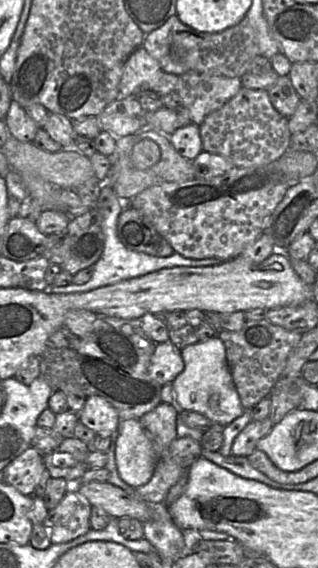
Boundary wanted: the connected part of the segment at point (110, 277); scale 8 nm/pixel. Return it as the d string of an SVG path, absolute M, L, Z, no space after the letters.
M111 193L110 198L104 201L104 209L102 210L102 231L104 233L104 248L100 258L93 265L93 275L91 279L81 285L70 284L63 287L51 285L47 288L46 291L50 291L55 294L81 293L91 291L103 286L112 285L123 280L144 276L161 269L168 269L178 266L212 267L224 262L221 259L215 258L190 259L176 252L168 257L156 257L144 252L137 252L128 249L117 236L118 218L120 213L125 209L126 206L127 203L119 199L116 193Z

